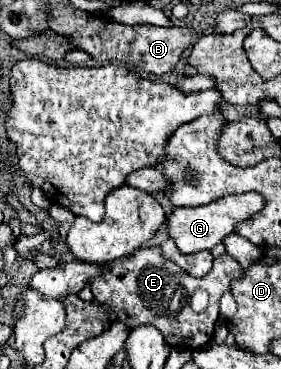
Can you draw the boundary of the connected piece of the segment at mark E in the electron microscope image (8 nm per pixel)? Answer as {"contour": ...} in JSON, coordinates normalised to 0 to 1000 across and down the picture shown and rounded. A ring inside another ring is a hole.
{"contour":[[[534,667],[498,672],[484,688],[441,705],[363,715],[363,743],[327,753],[320,775],[342,818],[391,829],[413,846],[413,862],[463,894],[491,878],[541,878],[584,905],[584,921],[605,938],[698,949],[754,927],[783,808],[804,786],[819,786],[826,759],[854,748],[868,748],[868,726],[819,688],[776,694],[762,705],[762,726],[726,753],[690,753],[619,710],[591,705],[562,667]],[[705,780],[733,786],[747,802],[740,835],[712,851],[676,835],[676,808]]]}

